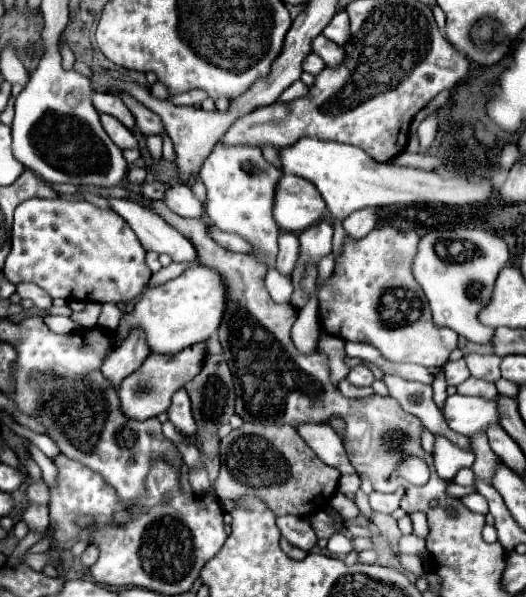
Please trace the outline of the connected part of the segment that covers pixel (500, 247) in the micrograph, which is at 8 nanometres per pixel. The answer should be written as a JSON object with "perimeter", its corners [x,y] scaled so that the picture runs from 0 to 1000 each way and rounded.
{"perimeter":[[[905,382],[871,385],[871,402],[882,409],[890,405],[890,412],[897,419],[897,436],[856,439],[856,436],[840,436],[829,429],[825,412],[833,402],[840,402],[837,389],[817,389],[817,392],[802,395],[798,409],[795,409],[795,422],[787,429],[787,442],[783,442],[787,466],[802,479],[806,492],[817,506],[825,543],[859,549],[894,573],[932,576],[939,553],[913,543],[909,523],[916,519],[916,513],[928,509],[928,503],[935,496],[939,469],[943,469],[947,456],[954,452],[954,446],[966,439],[966,412],[958,409],[958,402],[928,392],[924,385],[905,385]]]}

